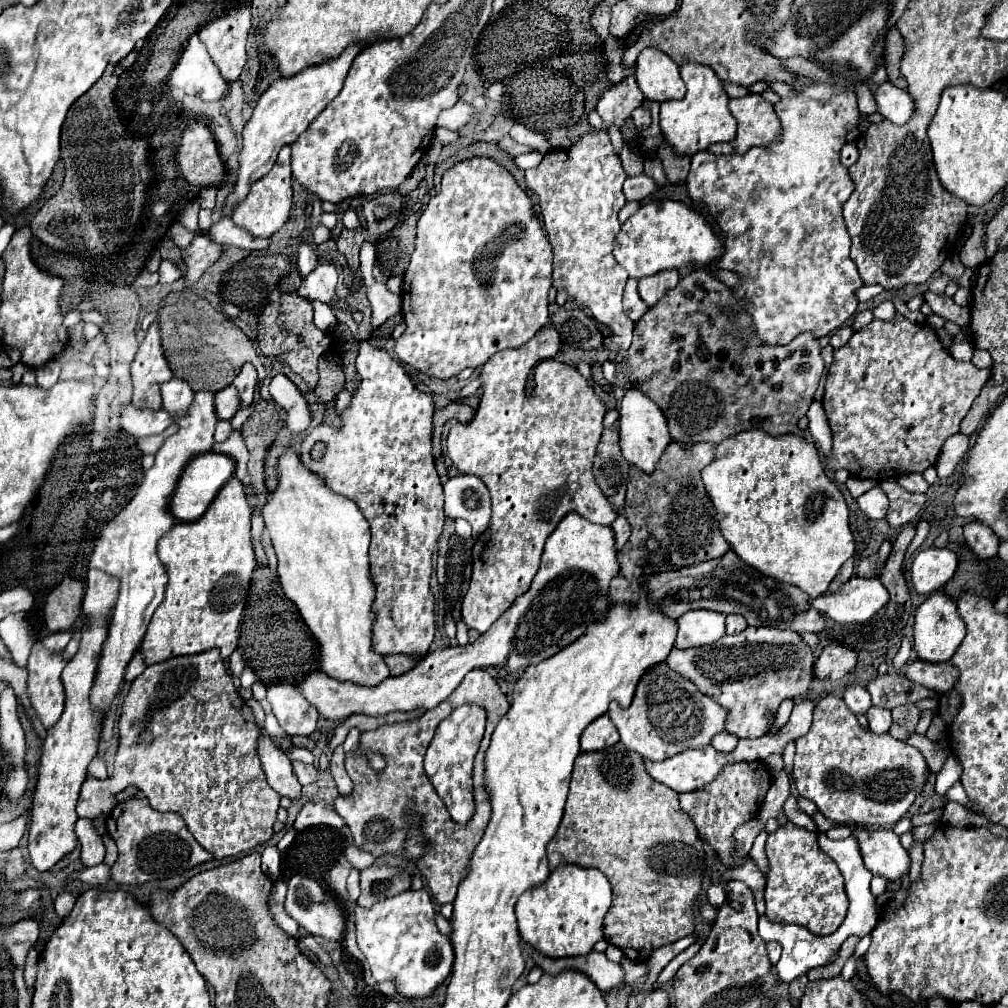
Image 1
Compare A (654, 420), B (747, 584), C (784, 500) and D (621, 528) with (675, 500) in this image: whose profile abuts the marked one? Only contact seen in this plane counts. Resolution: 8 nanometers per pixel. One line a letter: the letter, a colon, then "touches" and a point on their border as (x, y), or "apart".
A: touches (655, 466)
B: touches (702, 561)
C: touches (712, 501)
D: touches (630, 530)

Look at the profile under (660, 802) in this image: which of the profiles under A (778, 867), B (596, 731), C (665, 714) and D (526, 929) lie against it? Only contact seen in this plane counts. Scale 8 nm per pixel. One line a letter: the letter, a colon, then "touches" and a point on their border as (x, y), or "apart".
A: apart
B: touches (600, 749)
C: touches (632, 750)
D: touches (604, 876)

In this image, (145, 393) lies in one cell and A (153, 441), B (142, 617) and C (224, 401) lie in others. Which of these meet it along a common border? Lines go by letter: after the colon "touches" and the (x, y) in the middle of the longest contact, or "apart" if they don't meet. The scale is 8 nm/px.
A: apart
B: touches (145, 407)
C: apart

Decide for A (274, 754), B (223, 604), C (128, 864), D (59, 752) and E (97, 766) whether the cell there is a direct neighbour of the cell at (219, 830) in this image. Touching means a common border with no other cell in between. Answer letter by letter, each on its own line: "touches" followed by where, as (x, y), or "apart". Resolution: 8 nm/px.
A: touches (262, 766)
B: touches (189, 654)
C: touches (184, 822)
D: touches (78, 799)
E: touches (94, 777)

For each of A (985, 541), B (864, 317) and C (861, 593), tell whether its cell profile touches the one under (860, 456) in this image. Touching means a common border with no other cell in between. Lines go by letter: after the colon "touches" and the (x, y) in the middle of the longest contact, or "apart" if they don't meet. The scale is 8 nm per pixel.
A: apart
B: touches (865, 326)
C: apart

